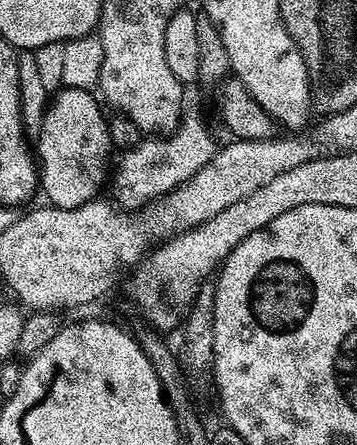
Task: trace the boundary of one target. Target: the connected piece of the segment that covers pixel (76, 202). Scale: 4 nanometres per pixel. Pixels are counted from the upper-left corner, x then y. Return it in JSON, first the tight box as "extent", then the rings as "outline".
{"extent":[36,90,112,209],"outline":[[[60,90],[58,96],[56,94],[49,100],[46,106],[46,112],[43,115],[43,121],[40,126],[40,130],[37,132],[38,135],[38,151],[36,147],[36,163],[38,169],[38,177],[40,180],[40,191],[41,194],[46,194],[45,202],[51,207],[59,207],[60,209],[76,209],[80,205],[85,203],[91,203],[93,199],[99,198],[103,194],[104,188],[108,183],[108,172],[112,167],[112,155],[110,159],[110,151],[112,152],[112,144],[110,142],[110,124],[108,122],[107,116],[102,116],[103,104],[99,102],[97,98],[93,99],[91,92],[89,90]]]}

